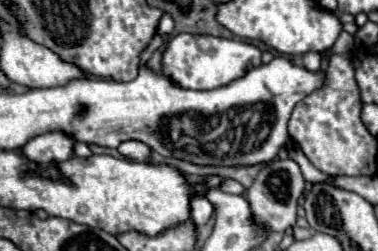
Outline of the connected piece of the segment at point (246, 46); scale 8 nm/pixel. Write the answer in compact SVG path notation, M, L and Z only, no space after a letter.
M178 33L166 45L160 71L162 75L170 77L172 83L178 83L178 87L214 89L214 87L224 87L226 83L232 83L234 79L238 79L238 75L244 75L250 67L258 67L258 63L262 63L260 57L262 57L260 49L244 41L220 39L212 35Z

